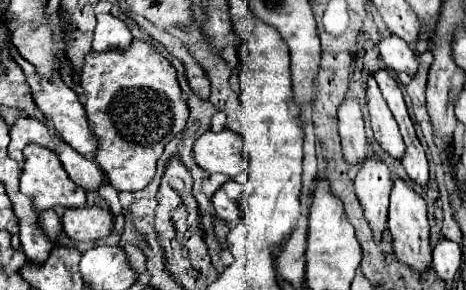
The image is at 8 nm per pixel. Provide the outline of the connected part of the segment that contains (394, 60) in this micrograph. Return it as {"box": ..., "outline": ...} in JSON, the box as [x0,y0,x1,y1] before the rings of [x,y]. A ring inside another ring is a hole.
{"box":[380,36,418,76],"outline":[[[386,36],[380,42],[380,56],[388,68],[396,72],[406,72],[414,76],[418,72],[418,62],[408,44],[398,36]]]}

